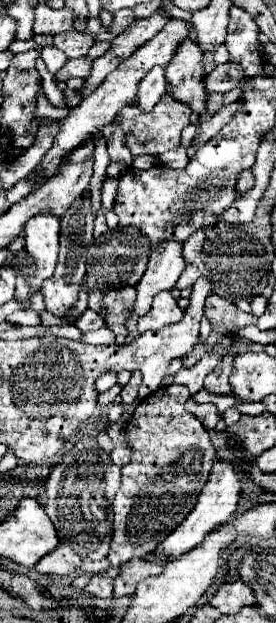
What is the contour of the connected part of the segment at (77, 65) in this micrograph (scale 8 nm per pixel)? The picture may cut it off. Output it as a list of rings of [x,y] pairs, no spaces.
[[[85,57],[67,61],[67,63],[61,67],[61,71],[55,75],[55,81],[59,83],[59,81],[67,81],[67,79],[71,79],[71,77],[83,77],[83,79],[85,79],[85,75],[89,73],[89,67],[91,67],[91,61],[87,61]]]

